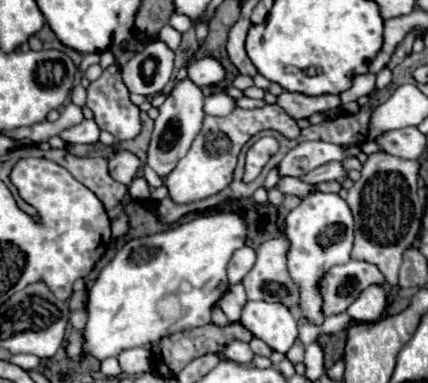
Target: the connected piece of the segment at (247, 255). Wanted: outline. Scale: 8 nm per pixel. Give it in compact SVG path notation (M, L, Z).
M244 246L244 248L240 248L240 250L236 250L236 252L232 254L232 260L230 260L230 264L228 264L228 282L230 282L230 286L242 282L242 278L244 278L244 276L252 270L252 266L254 266L254 258L256 258L256 254L254 254L254 250L248 248L248 246Z

